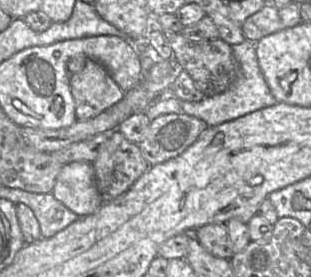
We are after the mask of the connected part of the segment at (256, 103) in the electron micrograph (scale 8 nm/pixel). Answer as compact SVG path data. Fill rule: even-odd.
M244 40L231 46L231 49L237 61L237 77L234 83L226 91L205 96L199 102L179 101L185 114L203 120L208 126L216 126L277 103L259 67L255 43Z

